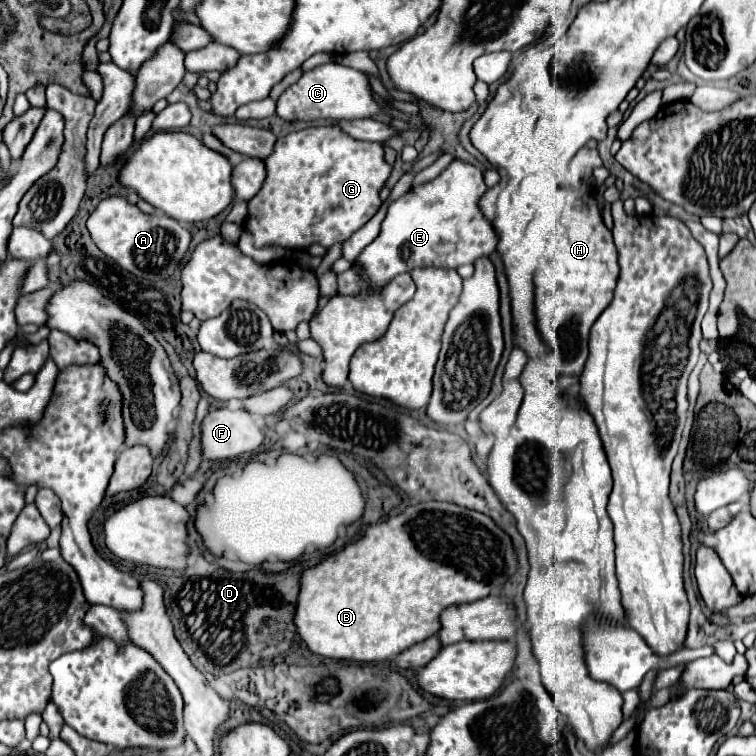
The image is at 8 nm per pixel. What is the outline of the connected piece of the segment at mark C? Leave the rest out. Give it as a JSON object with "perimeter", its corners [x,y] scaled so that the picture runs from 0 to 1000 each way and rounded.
{"perimeter":[[[443,82],[425,85],[409,95],[401,95],[396,108],[385,111],[366,132],[366,153],[374,159],[448,159],[448,156],[496,156],[512,151],[504,146],[504,138],[493,130],[493,116],[485,101],[462,87]]]}

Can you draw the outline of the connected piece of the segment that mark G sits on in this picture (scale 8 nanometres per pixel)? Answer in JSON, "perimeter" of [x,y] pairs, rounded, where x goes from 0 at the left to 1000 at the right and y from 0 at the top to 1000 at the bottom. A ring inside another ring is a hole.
{"perimeter":[[[443,167],[403,169],[369,183],[361,204],[351,212],[351,222],[353,235],[348,249],[329,265],[329,286],[324,291],[324,302],[340,312],[340,328],[351,323],[366,323],[382,331],[406,328],[417,320],[430,328],[438,328],[446,320],[456,320],[504,275],[507,267],[501,262],[501,251],[517,230],[517,220],[507,212],[504,190],[467,185]]]}

